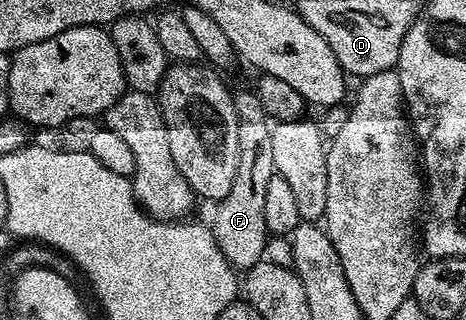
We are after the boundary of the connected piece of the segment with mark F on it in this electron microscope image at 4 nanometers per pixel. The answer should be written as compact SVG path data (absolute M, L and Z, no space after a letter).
M252 89L236 91L233 94L233 103L239 124L239 168L235 168L235 180L231 183L231 192L227 192L227 196L223 196L214 205L217 207L213 210L211 229L223 256L232 264L234 270L244 272L251 269L255 263L262 261L265 256L267 231L263 220L263 200L267 196L267 183L271 181L276 166L273 161L274 153L271 152L273 126L271 121L269 122L270 111L261 107L261 101Z

